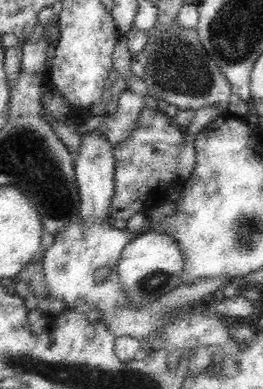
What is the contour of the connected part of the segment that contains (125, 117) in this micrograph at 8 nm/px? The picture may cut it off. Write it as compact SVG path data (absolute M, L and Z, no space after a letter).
M126 89L119 97L115 114L102 116L99 132L112 144L123 142L136 129L145 107L143 95Z

